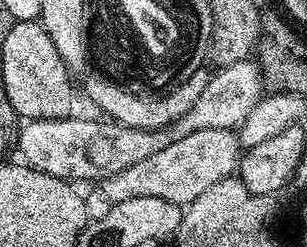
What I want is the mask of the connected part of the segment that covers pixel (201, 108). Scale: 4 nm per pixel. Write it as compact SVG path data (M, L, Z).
M254 60L234 62L230 66L218 68L218 71L215 69L210 75L204 92L200 92L200 100L196 100L193 108L169 128L143 132L133 130L131 126L120 126L113 120L97 122L94 118L78 118L79 116L57 118L56 120L35 118L27 121L17 131L16 146L18 144L18 150L22 153L20 158L23 163L32 169L38 169L40 172L46 173L52 179L68 180L68 178L79 178L82 182L93 182L94 184L101 179L111 178L114 173L131 168L132 164L137 164L147 159L148 156L155 155L162 148L167 148L174 141L188 136L189 133L197 132L200 129L226 129L233 131L241 126L242 121L248 116L248 112L252 112L252 108L256 108L258 101L264 97L262 78L264 82L263 71L262 74L258 71L258 66L254 63Z

